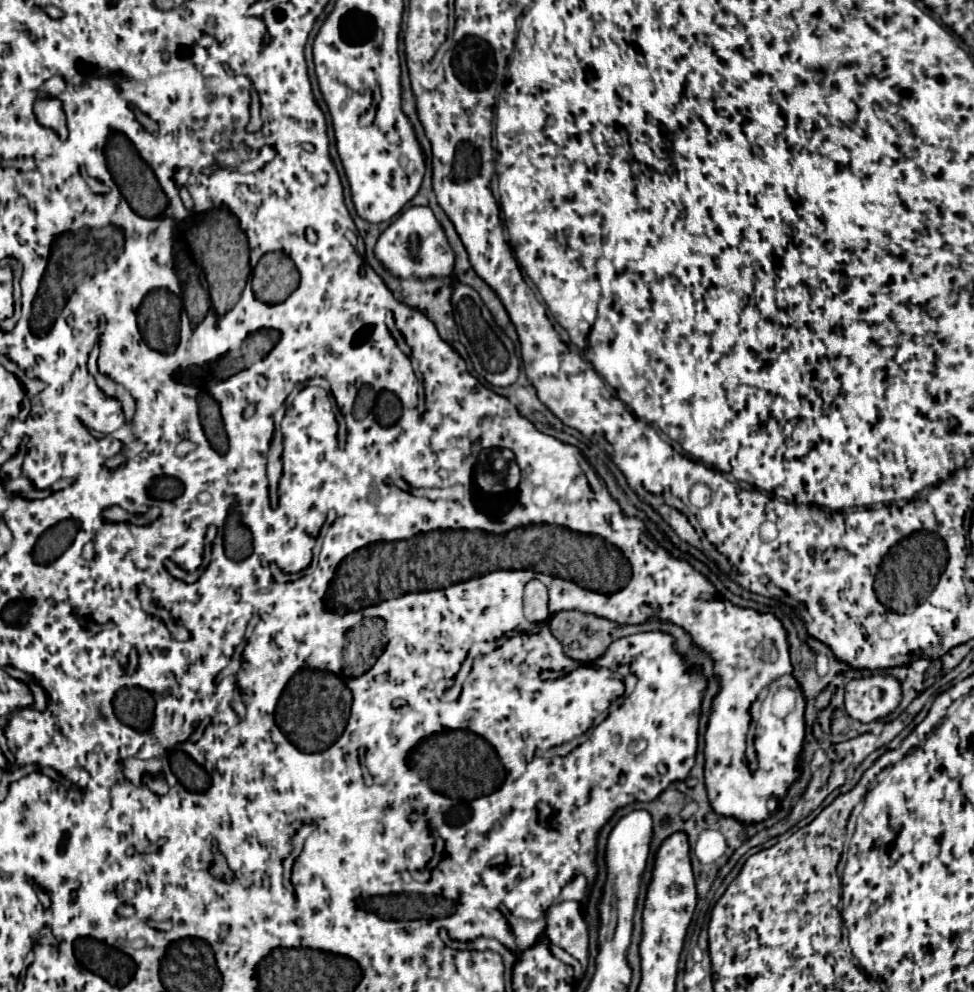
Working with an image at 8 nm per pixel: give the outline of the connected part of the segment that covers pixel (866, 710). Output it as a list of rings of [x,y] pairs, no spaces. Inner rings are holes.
[[[892,675],[860,677],[846,685],[846,713],[862,723],[890,715],[900,701],[902,687]]]

